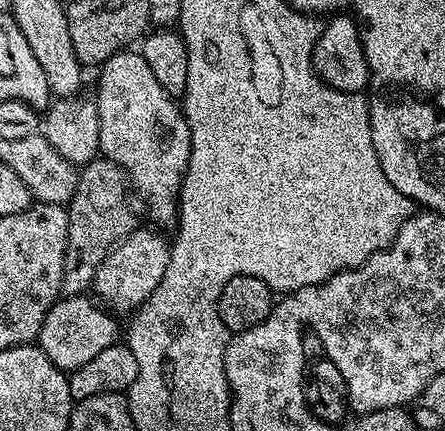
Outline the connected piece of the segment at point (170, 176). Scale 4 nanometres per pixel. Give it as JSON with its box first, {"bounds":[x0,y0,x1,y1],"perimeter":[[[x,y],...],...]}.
{"bounds":[95,50,191,223],"perimeter":[[[122,50],[102,62],[99,73],[95,101],[99,112],[100,153],[125,171],[136,197],[138,194],[145,201],[155,221],[172,223],[179,214],[181,185],[191,156],[189,123],[182,107],[155,80],[140,52]]]}

